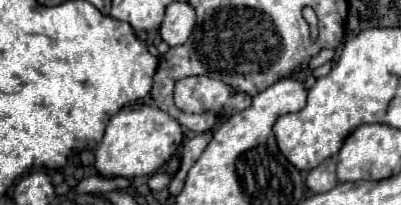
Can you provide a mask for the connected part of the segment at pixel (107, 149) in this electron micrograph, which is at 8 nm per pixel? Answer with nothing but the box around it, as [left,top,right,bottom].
[95,106,183,178]

